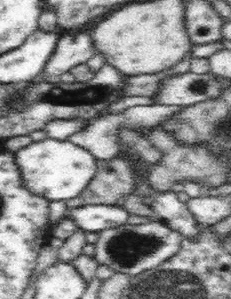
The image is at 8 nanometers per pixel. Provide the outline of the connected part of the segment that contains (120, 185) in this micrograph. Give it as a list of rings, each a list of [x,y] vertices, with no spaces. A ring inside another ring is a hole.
[[[115,156],[109,161],[98,160],[98,173],[90,186],[79,198],[65,200],[68,209],[83,207],[84,205],[117,205],[122,196],[134,191],[135,174],[127,160]]]

